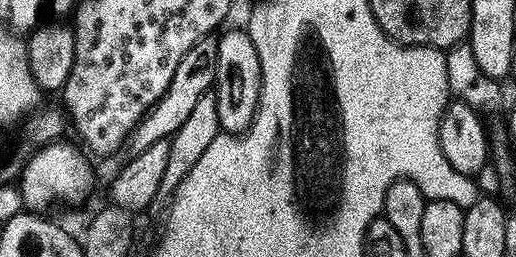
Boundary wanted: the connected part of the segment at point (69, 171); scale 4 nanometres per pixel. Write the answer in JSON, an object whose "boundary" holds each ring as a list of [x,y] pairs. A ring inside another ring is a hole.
{"boundary":[[[59,139],[30,154],[20,178],[22,204],[27,210],[46,211],[49,205],[58,205],[61,201],[66,205],[78,205],[89,199],[94,189],[94,169],[90,166],[91,158],[79,149],[69,145],[66,139]]]}

